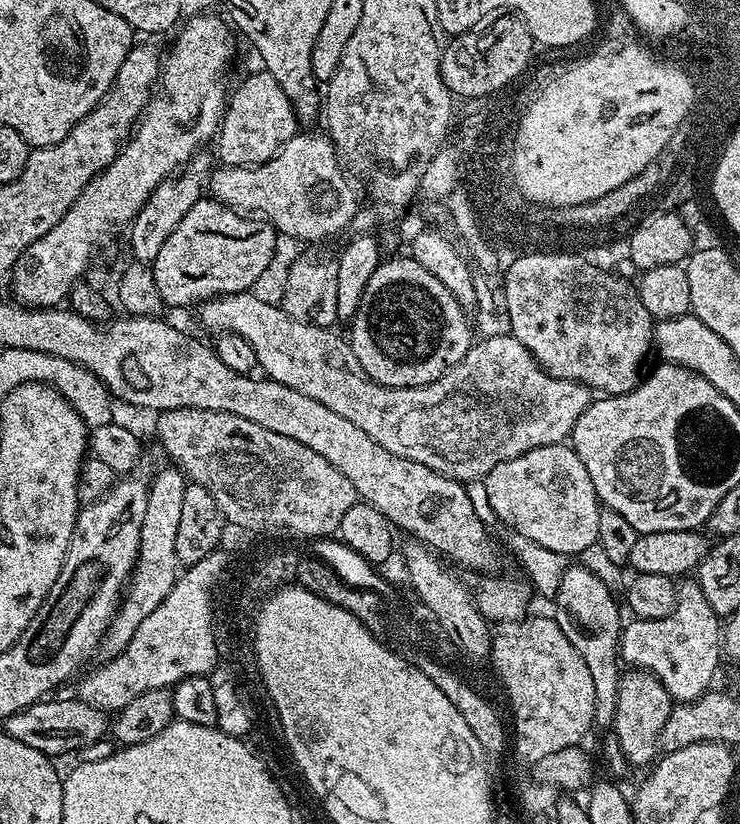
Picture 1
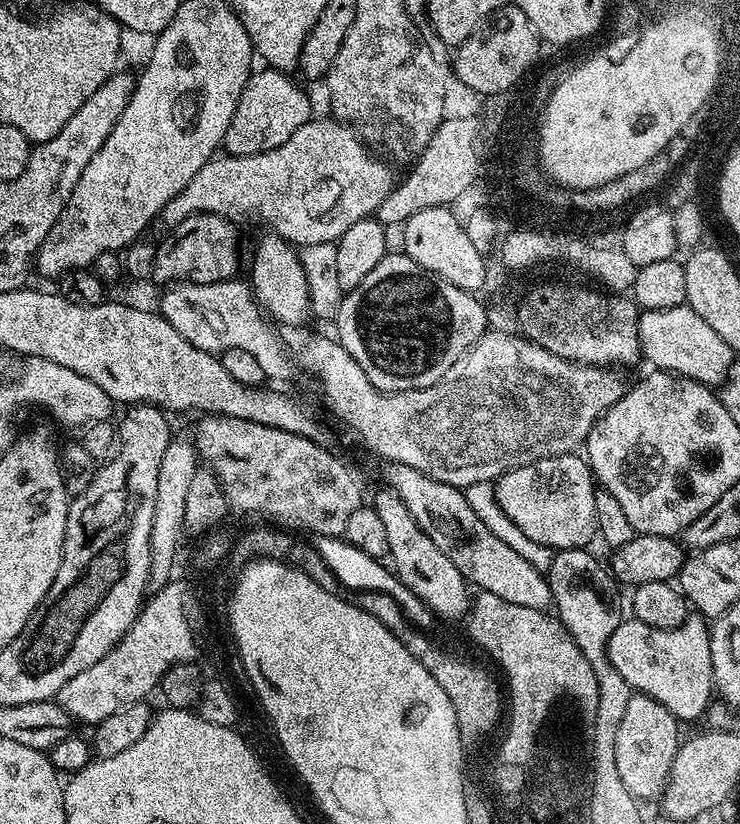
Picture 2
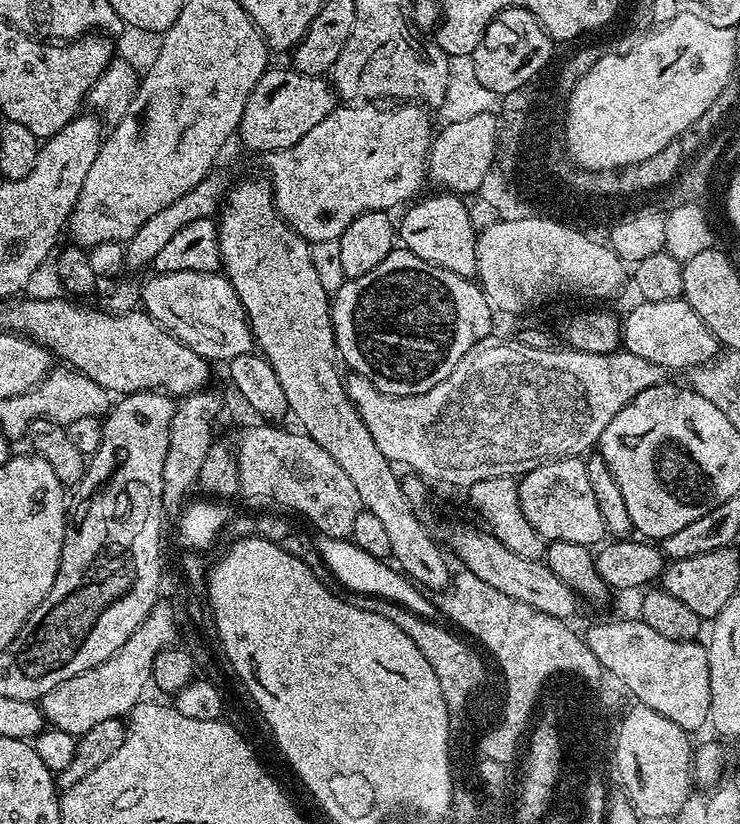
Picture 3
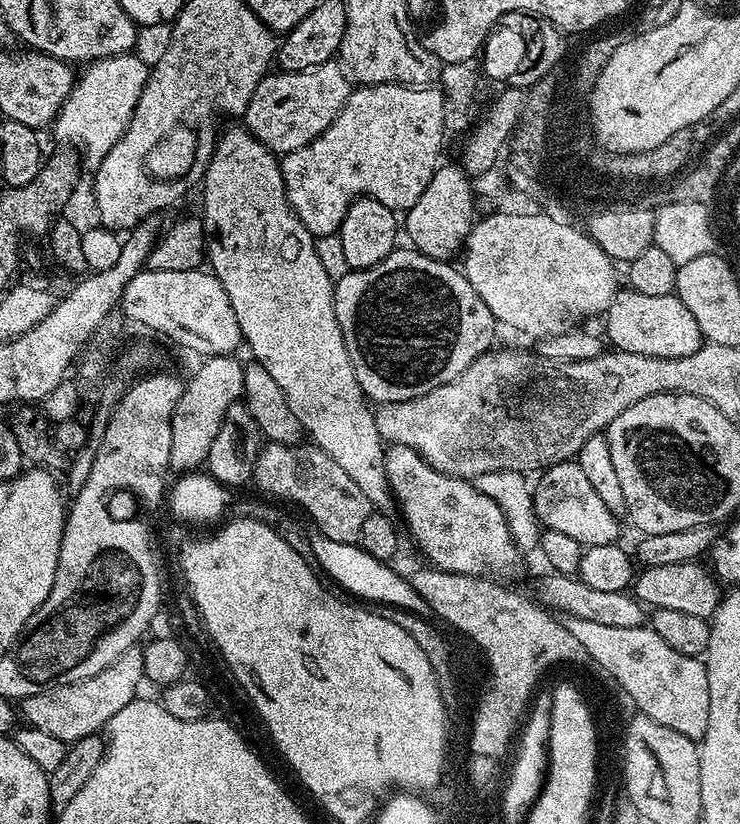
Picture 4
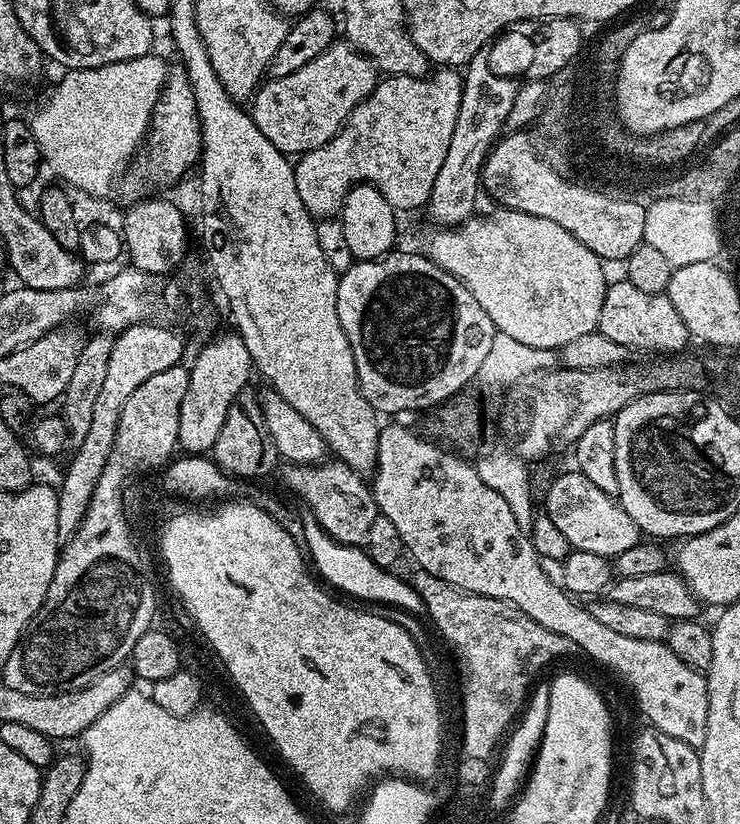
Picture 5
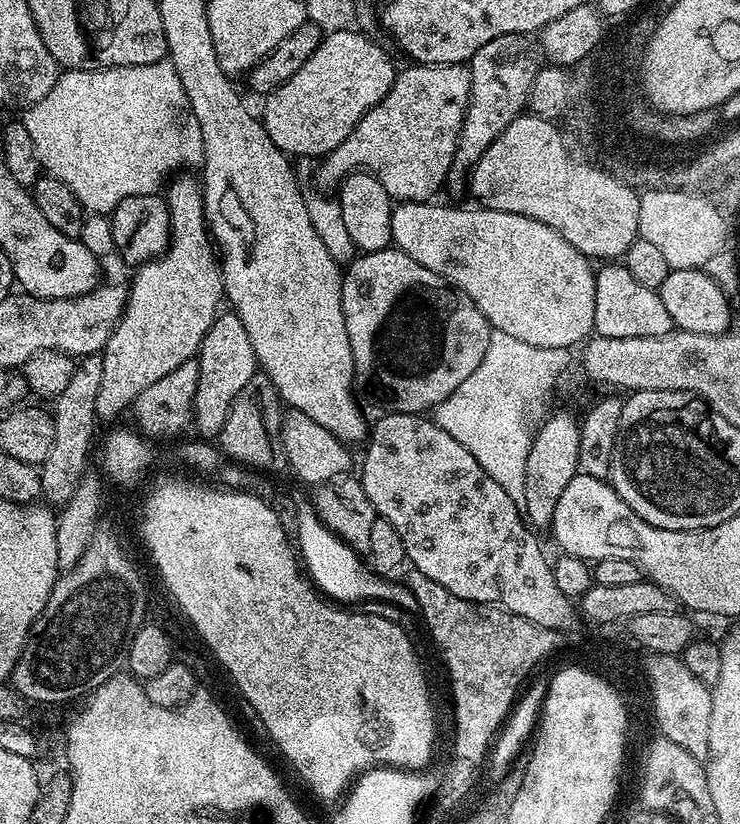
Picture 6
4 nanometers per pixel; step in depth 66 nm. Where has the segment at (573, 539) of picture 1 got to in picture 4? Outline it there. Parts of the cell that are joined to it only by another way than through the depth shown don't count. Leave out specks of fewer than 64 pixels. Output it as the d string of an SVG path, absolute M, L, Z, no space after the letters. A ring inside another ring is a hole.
M564 460L543 469L540 478L531 489L533 510L539 523L547 531L566 534L574 538L574 542L587 547L606 546L621 539L621 521L610 514L610 510L606 510L606 502L602 502L602 498L598 498L597 492L590 487L586 474L582 474L582 466L572 460Z

